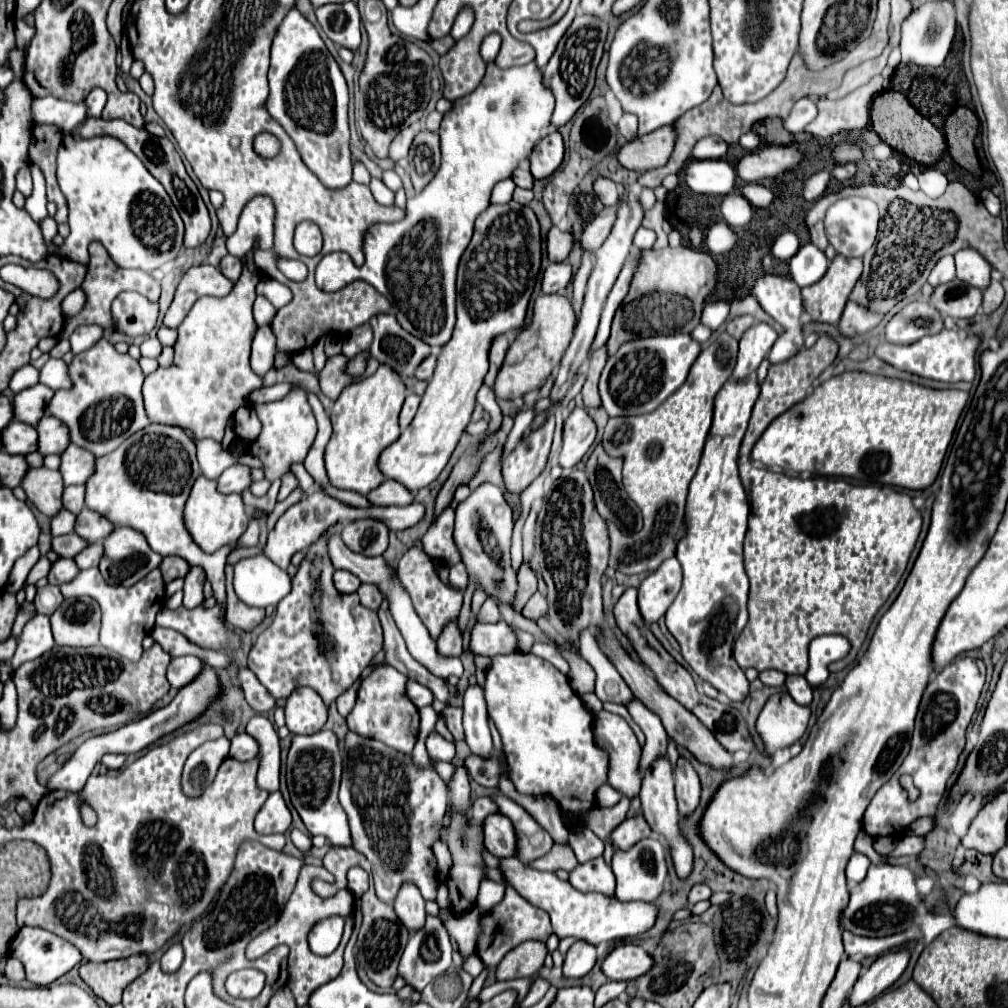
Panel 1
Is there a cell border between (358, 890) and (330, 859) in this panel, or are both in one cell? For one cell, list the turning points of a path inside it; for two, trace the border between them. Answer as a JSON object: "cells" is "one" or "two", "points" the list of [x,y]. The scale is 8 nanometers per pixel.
{"cells":"two","points":[[345,886],[347,881],[346,876],[350,868],[360,867],[366,870],[366,872],[370,873]]}

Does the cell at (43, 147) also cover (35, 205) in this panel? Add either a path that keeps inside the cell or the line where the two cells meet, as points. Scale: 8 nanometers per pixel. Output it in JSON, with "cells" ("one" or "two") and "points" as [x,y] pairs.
{"cells":"two","points":[[29,165],[36,165],[42,171],[46,185],[46,196],[49,201]]}

